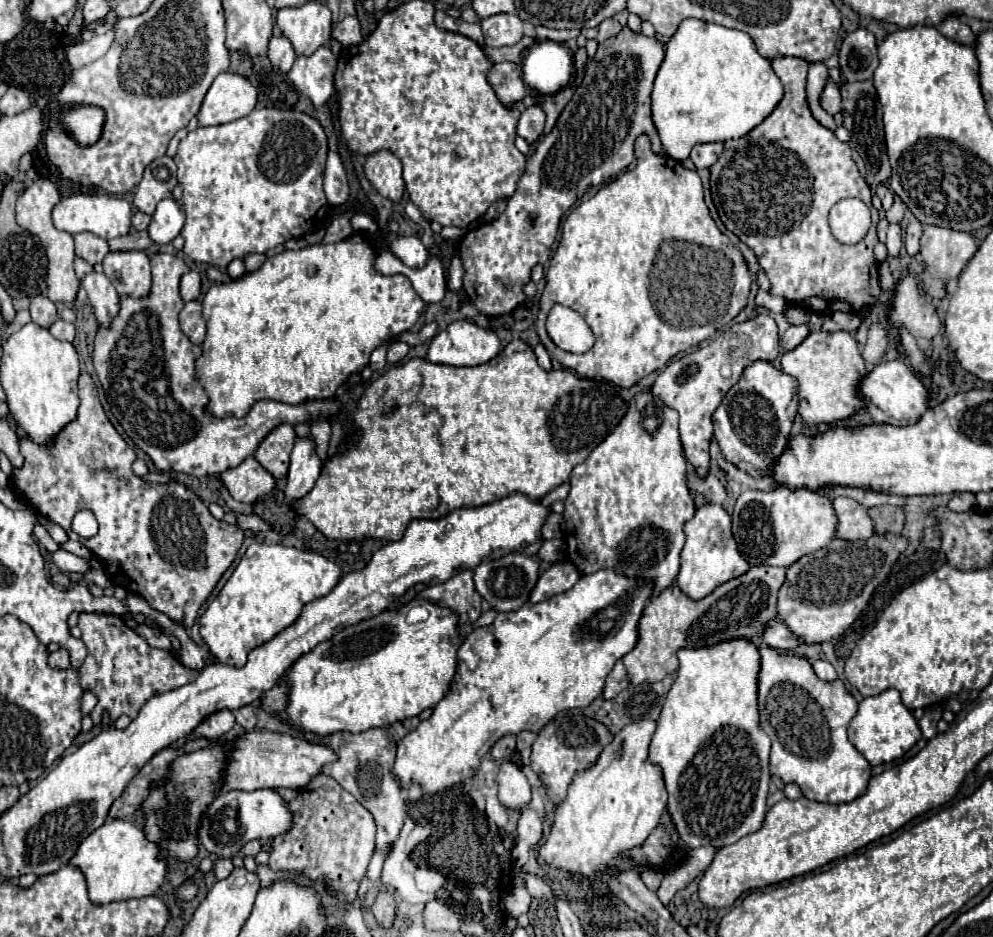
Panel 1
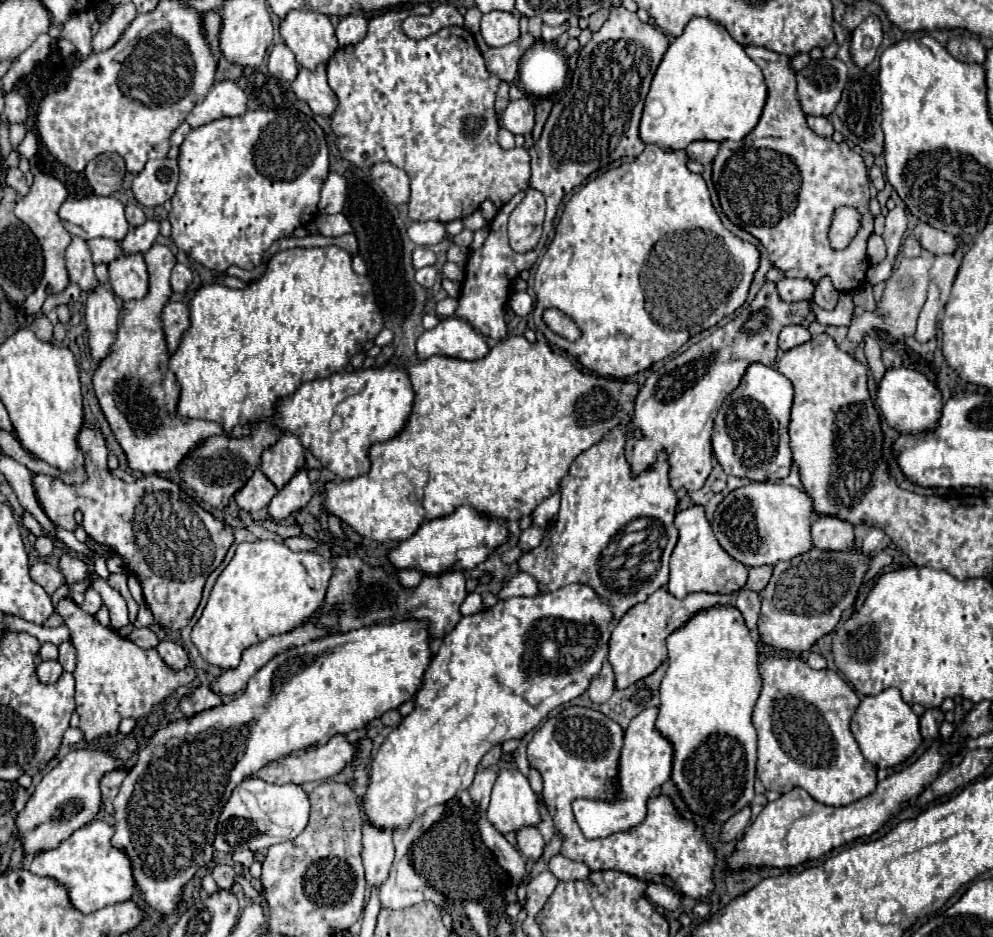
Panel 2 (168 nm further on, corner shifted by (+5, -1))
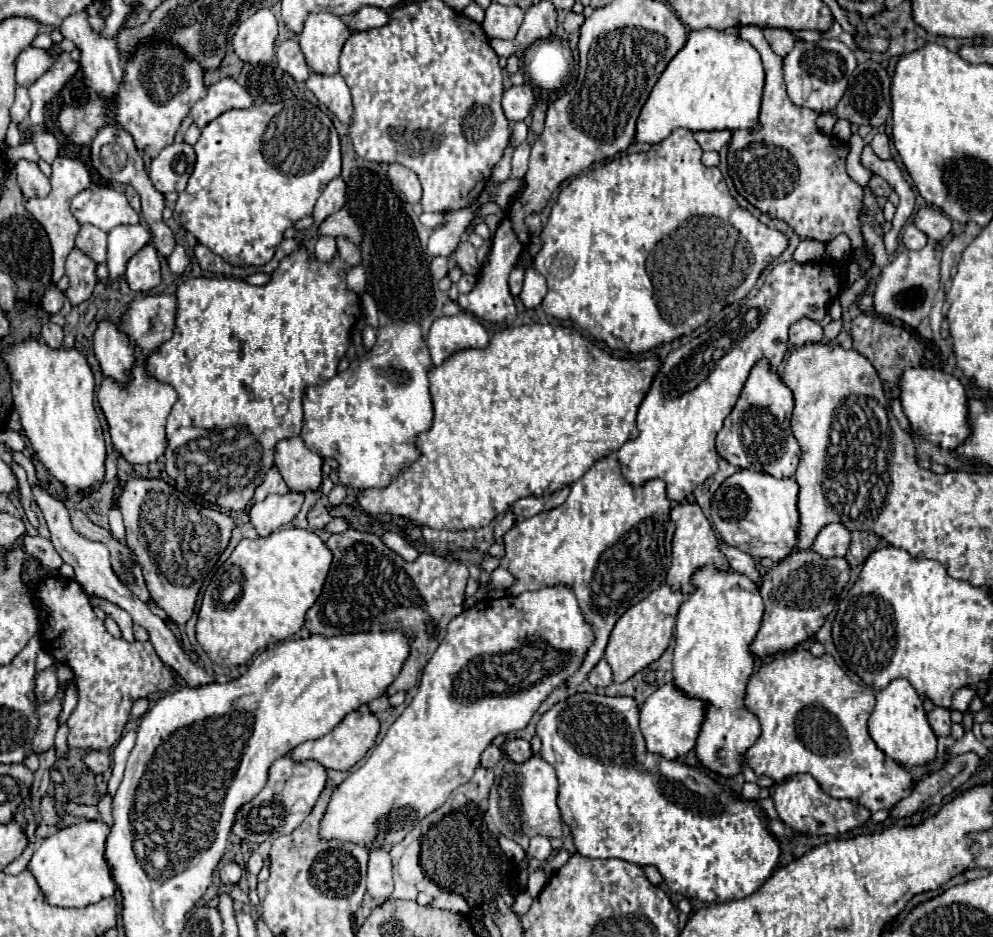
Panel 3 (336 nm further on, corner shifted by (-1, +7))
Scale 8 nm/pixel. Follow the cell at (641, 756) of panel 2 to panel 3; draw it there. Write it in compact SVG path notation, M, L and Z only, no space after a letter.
M674 682L660 686L640 708L640 728L642 734L646 736L646 746L650 748L650 752L658 752L668 760L684 758L696 746L704 718L706 718L706 702L690 698Z

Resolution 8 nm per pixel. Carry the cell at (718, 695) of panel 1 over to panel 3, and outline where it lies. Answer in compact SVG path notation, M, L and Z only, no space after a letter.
M702 566L692 574L694 592L682 602L678 616L676 616L676 648L674 648L674 684L682 688L688 696L700 698L708 702L706 720L702 724L702 732L698 736L696 754L700 762L722 776L736 776L744 766L744 752L750 748L760 736L760 724L754 714L744 708L744 692L748 678L754 668L754 658L748 652L750 640L756 636L762 614L764 602L758 590L758 584L752 582L748 576L738 574L736 570L718 570L716 566Z

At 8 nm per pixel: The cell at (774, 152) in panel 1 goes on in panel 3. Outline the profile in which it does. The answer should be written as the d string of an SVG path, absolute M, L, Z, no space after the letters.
M742 26L740 38L754 44L766 68L766 86L760 108L760 122L752 130L734 130L728 150L728 172L738 192L764 214L786 220L802 238L830 242L846 232L852 248L864 244L860 232L862 186L846 174L848 144L822 134L816 126L816 112L790 104L782 80L782 58L772 52L758 26Z

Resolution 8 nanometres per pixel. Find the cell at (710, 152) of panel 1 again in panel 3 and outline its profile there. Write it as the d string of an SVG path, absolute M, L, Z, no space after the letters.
M700 130L700 132L694 132L694 138L702 146L702 150L720 150L722 146L730 142L732 132L730 130L712 130L712 132Z

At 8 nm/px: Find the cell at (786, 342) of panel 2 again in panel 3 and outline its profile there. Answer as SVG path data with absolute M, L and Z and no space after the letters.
M802 318L798 320L792 328L790 328L790 344L794 348L798 346L804 346L804 344L814 344L814 342L822 342L824 336L822 336L822 326L814 320L808 320L808 318Z

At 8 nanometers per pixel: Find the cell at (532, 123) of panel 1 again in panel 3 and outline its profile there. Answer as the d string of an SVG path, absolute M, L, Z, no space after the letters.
M530 84L510 86L502 94L502 108L506 110L506 118L510 122L524 120L530 114L532 104L534 104L534 94L532 94Z

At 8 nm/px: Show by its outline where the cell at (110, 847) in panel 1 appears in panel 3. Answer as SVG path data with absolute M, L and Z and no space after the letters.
M84 820L82 824L66 826L42 840L42 844L32 854L32 860L28 862L28 870L36 878L48 904L60 908L82 908L96 904L116 892L116 884L110 876L110 866L104 858L108 832L110 828L102 820Z

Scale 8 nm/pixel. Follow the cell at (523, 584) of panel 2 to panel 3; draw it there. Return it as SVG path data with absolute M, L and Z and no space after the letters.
M496 568L492 574L490 574L490 586L492 588L502 588L506 590L510 584L514 584L514 576L510 570L506 568Z

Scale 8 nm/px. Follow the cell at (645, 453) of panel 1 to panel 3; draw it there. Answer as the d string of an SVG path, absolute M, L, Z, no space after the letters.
M610 454L598 460L570 486L564 504L522 520L506 532L504 558L483 556L482 568L487 572L502 567L514 574L516 582L506 590L510 596L558 584L564 584L574 592L584 620L594 628L594 642L588 648L582 666L564 682L564 686L574 688L590 674L604 654L616 620L666 582L674 534L670 506L662 480L656 478L634 488L622 480L618 460Z

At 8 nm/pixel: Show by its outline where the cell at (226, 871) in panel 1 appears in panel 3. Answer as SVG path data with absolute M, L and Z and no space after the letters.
M228 862L226 866L220 868L220 880L222 880L224 886L236 884L240 880L240 876L242 876L242 870L240 870L240 866L236 862Z

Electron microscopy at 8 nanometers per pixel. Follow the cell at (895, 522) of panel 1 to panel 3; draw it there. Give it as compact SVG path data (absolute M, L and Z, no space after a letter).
M852 532L852 542L848 554L844 556L850 568L860 566L866 560L866 556L874 550L876 544L878 544L878 536L874 532Z

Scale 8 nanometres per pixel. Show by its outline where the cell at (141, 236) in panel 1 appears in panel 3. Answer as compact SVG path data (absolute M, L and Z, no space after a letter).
M82 224L80 232L76 236L76 248L82 250L96 264L106 262L106 232L102 232L96 226Z

